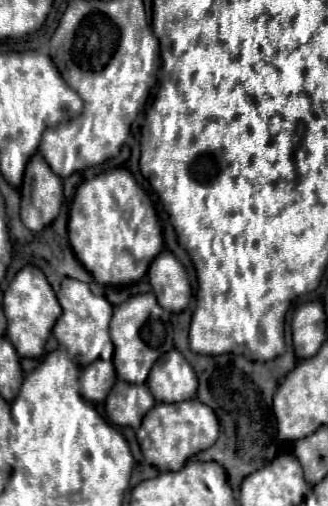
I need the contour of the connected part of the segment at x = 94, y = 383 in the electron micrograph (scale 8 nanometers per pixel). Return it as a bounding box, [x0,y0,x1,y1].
[79,360,117,404]

